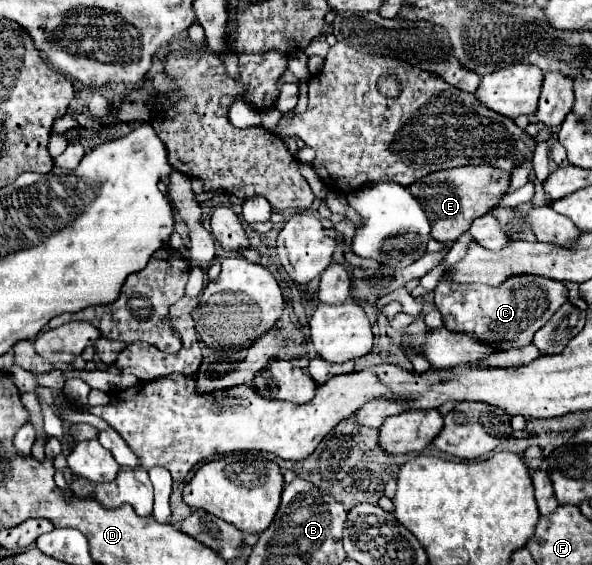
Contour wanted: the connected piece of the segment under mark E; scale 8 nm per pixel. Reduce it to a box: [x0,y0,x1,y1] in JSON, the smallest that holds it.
[409,164,511,242]

